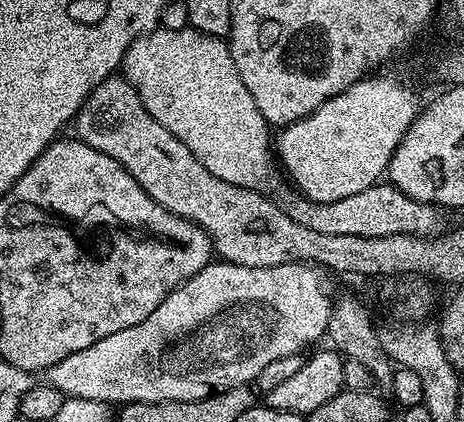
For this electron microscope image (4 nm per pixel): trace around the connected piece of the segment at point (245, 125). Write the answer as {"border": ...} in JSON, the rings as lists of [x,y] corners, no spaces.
{"border":[[[159,26],[152,32],[137,36],[130,43],[122,60],[121,71],[136,90],[136,94],[140,94],[144,110],[148,110],[148,114],[152,114],[152,118],[156,118],[156,122],[160,122],[164,130],[180,138],[180,142],[184,142],[184,146],[192,150],[192,154],[201,162],[204,170],[208,170],[208,174],[216,174],[216,178],[232,182],[232,186],[271,197],[284,210],[284,214],[292,218],[292,222],[300,222],[300,226],[308,226],[308,230],[316,230],[320,234],[360,234],[362,238],[384,238],[388,234],[434,236],[443,231],[444,212],[441,207],[417,200],[415,196],[408,196],[389,182],[373,184],[368,190],[360,190],[360,194],[348,194],[348,198],[340,198],[327,204],[318,204],[315,200],[308,199],[297,187],[287,183],[276,163],[271,125],[266,123],[264,114],[260,114],[256,98],[248,94],[248,86],[244,86],[244,78],[240,78],[240,70],[236,70],[236,62],[232,62],[230,46],[225,39],[197,32],[189,26]]]}

